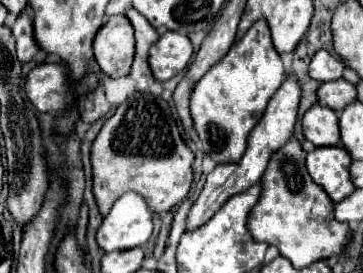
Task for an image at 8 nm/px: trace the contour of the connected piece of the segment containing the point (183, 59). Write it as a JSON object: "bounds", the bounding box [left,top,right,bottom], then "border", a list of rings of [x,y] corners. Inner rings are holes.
{"bounds":[149,31,193,81],"border":[[[165,31],[149,51],[149,65],[157,81],[167,81],[187,67],[193,55],[193,43],[187,35]]]}

